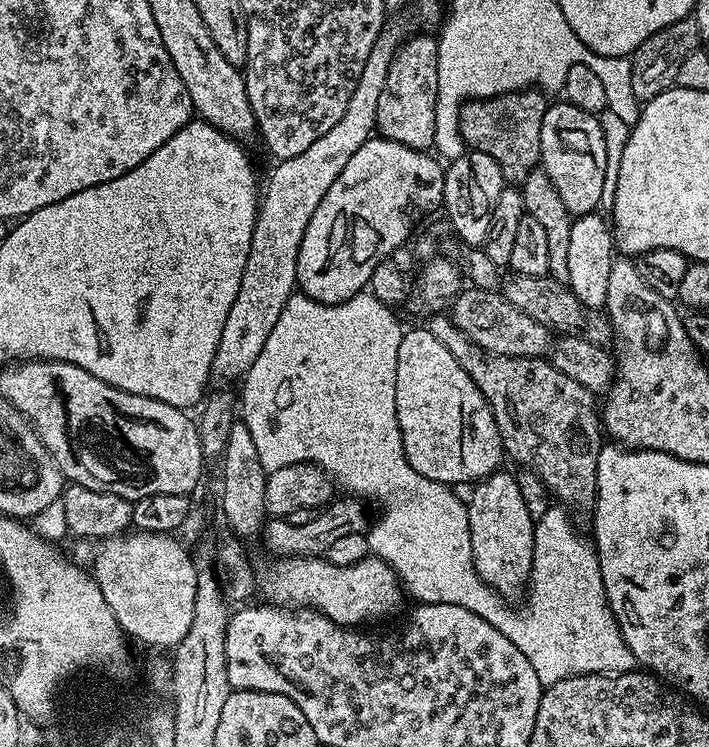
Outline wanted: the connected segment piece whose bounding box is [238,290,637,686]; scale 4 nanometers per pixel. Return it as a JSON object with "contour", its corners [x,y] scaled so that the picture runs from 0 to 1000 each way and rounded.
{"contour":[[[512,388],[480,407],[460,407],[454,403],[440,402],[427,394],[413,394],[406,400],[398,420],[392,420],[392,431],[386,431],[386,442],[381,442],[381,452],[375,452],[375,463],[370,463],[370,474],[364,474],[364,479],[358,479],[358,490],[353,490],[353,495],[341,506],[344,521],[339,519],[336,525],[336,541],[341,548],[341,565],[353,576],[353,586],[358,586],[358,597],[364,597],[364,613],[368,614],[371,610],[395,610],[395,627],[398,624],[409,624],[410,621],[433,621],[443,617],[453,629],[463,633],[464,639],[478,652],[481,648],[491,657],[487,660],[495,661],[502,667],[512,667],[519,672],[532,669],[533,673],[542,675],[542,687],[532,696],[529,692],[528,700],[516,714],[523,743],[530,744],[535,750],[544,751],[559,764],[559,770],[564,772],[564,779],[571,794],[575,794],[580,802],[583,798],[583,805],[595,809],[639,809],[640,811],[652,811],[657,817],[674,822],[685,833],[691,833],[708,849],[714,849],[714,854],[719,854],[719,859],[725,859],[725,865],[731,865],[731,870],[736,870],[736,876],[742,876],[748,892],[753,892],[753,897],[759,902],[763,917],[772,918],[781,913],[793,913],[805,905],[825,905],[827,902],[843,902],[845,900],[867,902],[893,898],[898,893],[898,886],[889,870],[889,865],[877,854],[874,841],[869,837],[863,814],[858,810],[855,790],[849,779],[849,763],[841,746],[836,724],[828,716],[824,716],[825,719],[818,718],[811,699],[801,692],[804,685],[800,679],[774,677],[770,688],[762,696],[755,697],[750,774],[745,778],[742,802],[738,805],[740,809],[735,814],[726,814],[722,810],[726,807],[718,806],[704,793],[697,791],[684,776],[677,774],[669,758],[666,732],[663,731],[659,673],[653,668],[649,671],[638,660],[642,657],[633,649],[621,648],[616,643],[608,643],[595,635],[590,635],[590,629],[584,629],[584,624],[578,624],[578,618],[573,613],[573,602],[567,592],[567,581],[561,570],[561,554],[559,553],[561,463],[567,458],[571,440],[568,438],[564,439],[563,431],[559,430],[559,423],[553,418],[557,416],[549,408],[540,407],[532,396],[526,396],[523,390],[519,388]]]}

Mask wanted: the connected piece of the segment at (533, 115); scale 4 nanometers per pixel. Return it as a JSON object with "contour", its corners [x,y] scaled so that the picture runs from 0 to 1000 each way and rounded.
{"contour":[[[755,118],[714,123],[704,131],[661,134],[649,146],[649,178],[661,199],[691,206],[702,217],[718,248],[738,248],[740,238],[757,229],[762,220],[764,158],[774,138],[774,130]]]}

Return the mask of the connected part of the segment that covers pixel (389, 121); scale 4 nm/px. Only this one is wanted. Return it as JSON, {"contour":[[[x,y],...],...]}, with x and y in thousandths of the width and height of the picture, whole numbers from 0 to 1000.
{"contour":[[[581,48],[566,58],[547,90],[544,110],[533,126],[530,177],[568,195],[604,201],[615,190],[615,133],[618,131],[616,50]]]}

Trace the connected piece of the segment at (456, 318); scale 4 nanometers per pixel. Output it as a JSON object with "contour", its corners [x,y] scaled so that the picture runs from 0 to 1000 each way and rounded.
{"contour":[[[660,383],[635,408],[642,443],[654,444],[683,471],[697,477],[749,477],[762,479],[774,470],[776,442],[767,434],[753,431],[748,420],[736,420],[704,390],[687,391],[670,383]]]}

